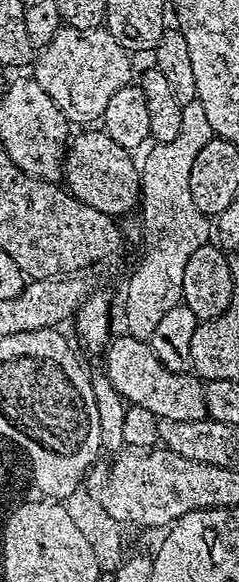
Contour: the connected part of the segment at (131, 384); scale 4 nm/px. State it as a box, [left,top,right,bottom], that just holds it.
[105,335,207,421]

